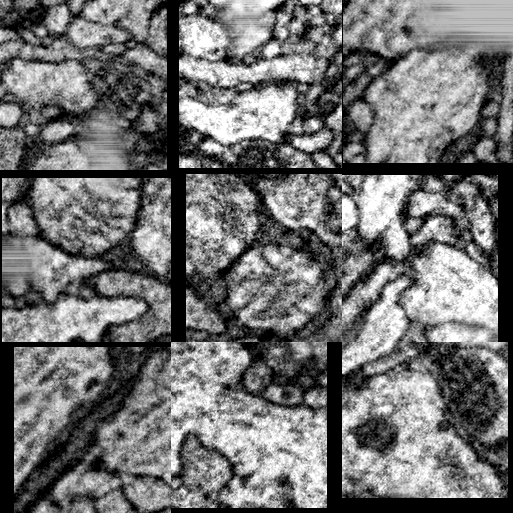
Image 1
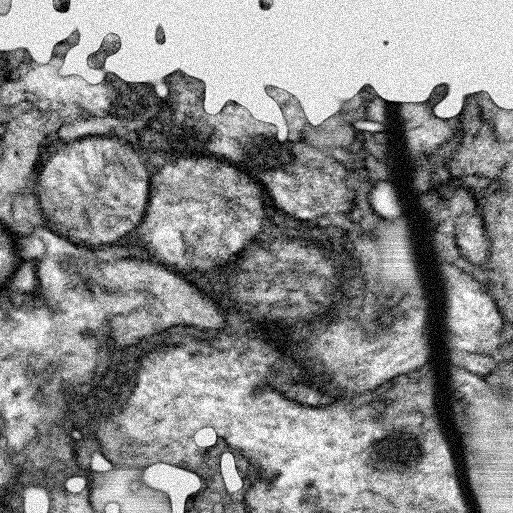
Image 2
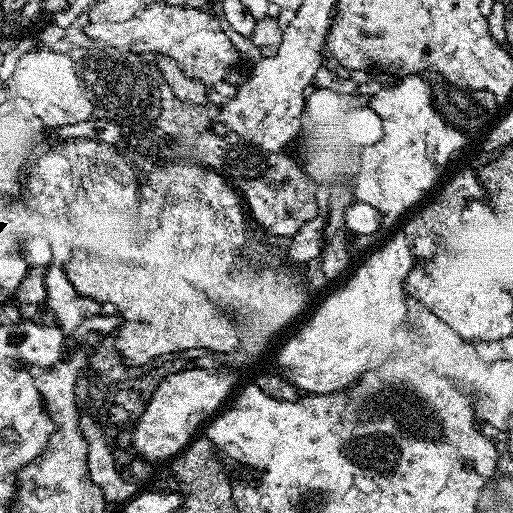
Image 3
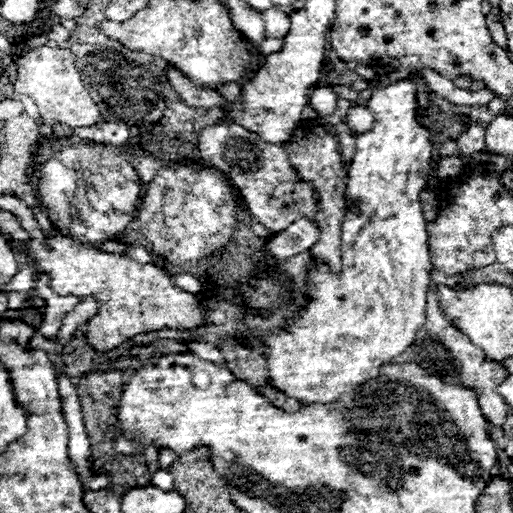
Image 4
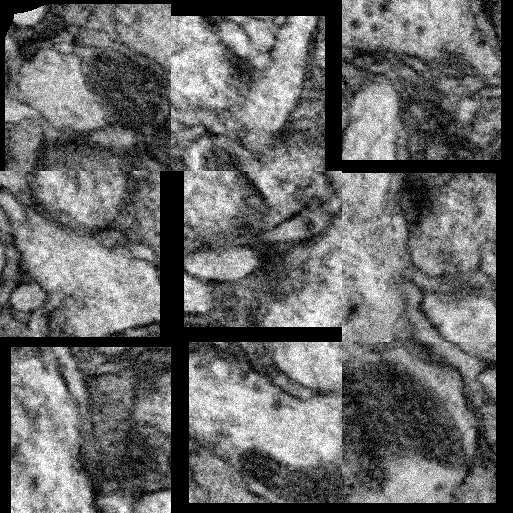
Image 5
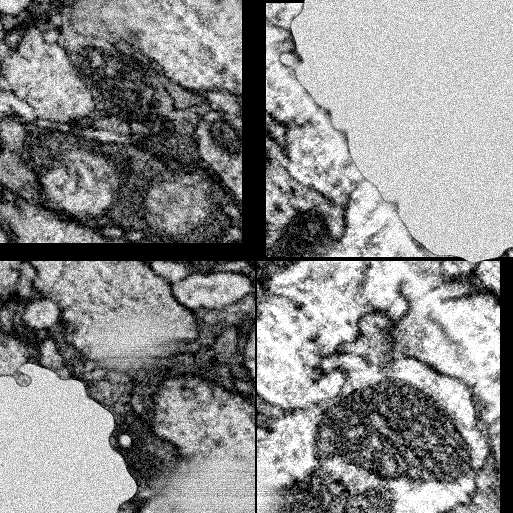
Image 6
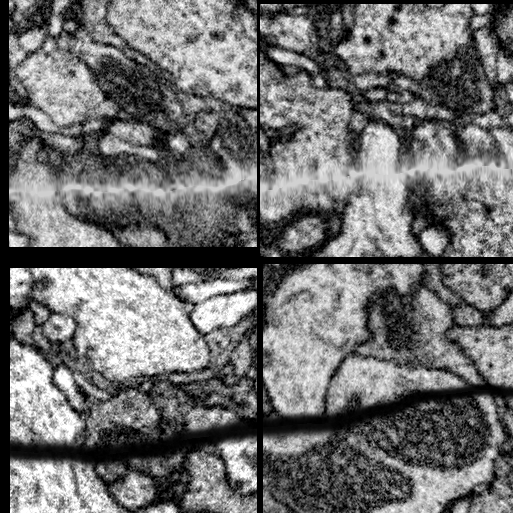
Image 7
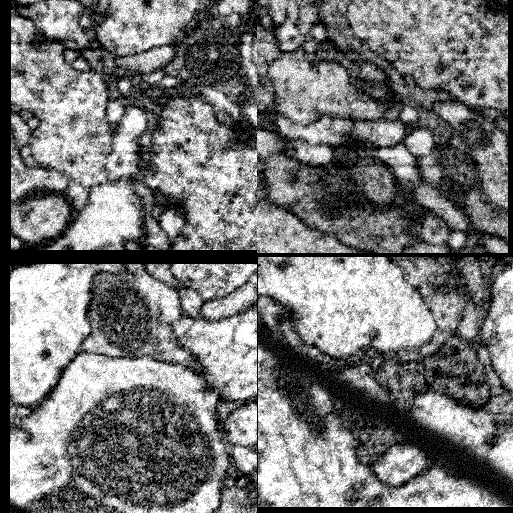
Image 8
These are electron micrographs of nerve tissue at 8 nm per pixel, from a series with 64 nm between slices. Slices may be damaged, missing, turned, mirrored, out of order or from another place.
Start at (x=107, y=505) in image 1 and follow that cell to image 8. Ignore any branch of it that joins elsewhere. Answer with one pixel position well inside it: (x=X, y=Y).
(x=398, y=465)

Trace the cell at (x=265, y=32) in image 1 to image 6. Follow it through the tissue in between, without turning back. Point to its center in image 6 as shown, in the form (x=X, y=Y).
(x=287, y=14)

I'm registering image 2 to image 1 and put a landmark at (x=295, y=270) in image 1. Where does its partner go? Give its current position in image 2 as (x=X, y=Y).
(x=310, y=261)

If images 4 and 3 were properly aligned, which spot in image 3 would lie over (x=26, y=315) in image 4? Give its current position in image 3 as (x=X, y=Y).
(x=44, y=325)

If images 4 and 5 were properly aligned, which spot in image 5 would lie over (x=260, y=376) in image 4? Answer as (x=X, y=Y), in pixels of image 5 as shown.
(x=278, y=365)

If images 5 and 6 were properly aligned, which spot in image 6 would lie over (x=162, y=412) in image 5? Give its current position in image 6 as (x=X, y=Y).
(x=154, y=419)

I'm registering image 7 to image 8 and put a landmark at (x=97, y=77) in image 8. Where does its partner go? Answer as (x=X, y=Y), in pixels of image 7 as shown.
(x=343, y=96)

